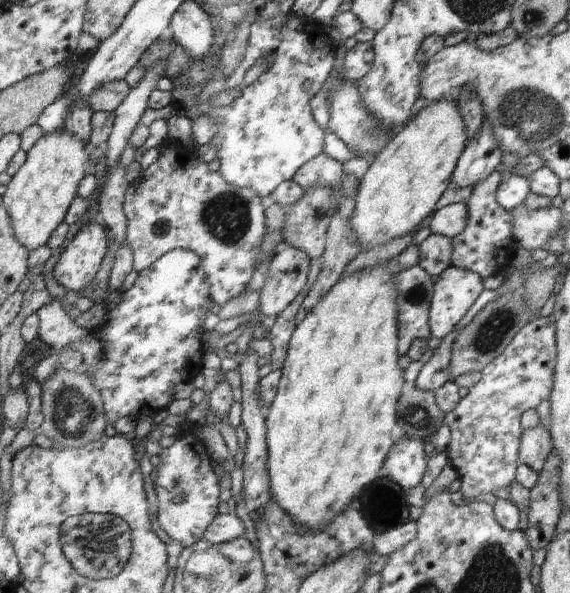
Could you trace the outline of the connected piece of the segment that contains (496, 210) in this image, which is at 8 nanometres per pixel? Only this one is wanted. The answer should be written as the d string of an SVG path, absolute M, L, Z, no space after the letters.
M492 171L484 181L472 187L470 197L466 199L468 205L466 229L452 239L452 247L454 247L452 267L478 273L482 279L506 271L506 259L514 257L518 251L518 243L512 239L512 227L510 227L512 215L506 209L502 209L496 201L496 191L500 181L502 181L502 173Z

